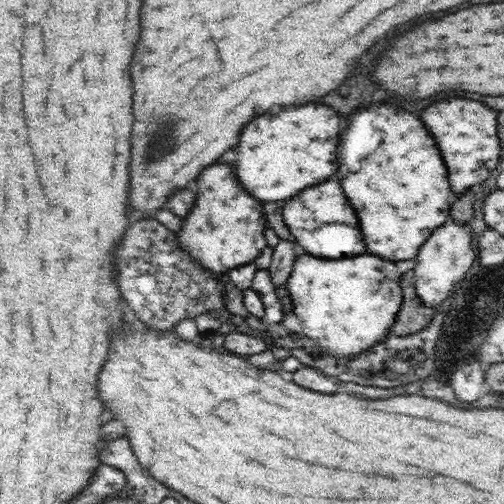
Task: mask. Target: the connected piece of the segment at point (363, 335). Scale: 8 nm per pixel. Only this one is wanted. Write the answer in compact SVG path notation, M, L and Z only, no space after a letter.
M304 253L294 258L290 278L287 280L288 292L294 303L296 315L304 336L315 340L322 350L336 358L352 358L374 344L382 342L390 334L396 314L402 304L401 274L396 271L396 262L380 256L354 256L342 260L324 260Z

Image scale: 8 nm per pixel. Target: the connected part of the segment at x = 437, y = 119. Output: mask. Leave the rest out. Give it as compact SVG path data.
M452 98L440 100L422 110L420 118L434 136L444 164L450 174L450 188L452 194L468 192L472 186L482 184L491 172L498 168L501 159L500 144L498 144L498 122L496 112L486 108L482 102Z

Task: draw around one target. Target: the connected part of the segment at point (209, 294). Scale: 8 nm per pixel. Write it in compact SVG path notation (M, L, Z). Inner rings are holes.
M146 217L124 232L114 264L122 298L148 328L174 330L180 320L195 318L202 311L216 317L224 311L223 293L216 287L213 272L196 263L176 233L156 218Z

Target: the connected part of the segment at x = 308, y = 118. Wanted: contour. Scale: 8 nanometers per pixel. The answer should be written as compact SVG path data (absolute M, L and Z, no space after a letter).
M308 102L302 108L294 108L294 110L282 110L278 116L270 116L270 114L262 114L260 118L254 118L240 136L240 144L238 144L238 160L236 160L236 174L240 178L240 184L244 184L244 188L258 200L264 202L276 202L276 200L286 200L296 196L300 190L314 186L314 184L322 184L326 182L336 170L338 170L338 154L336 154L336 144L338 144L338 128L340 116L334 108L326 106L326 104L316 104L316 102Z

